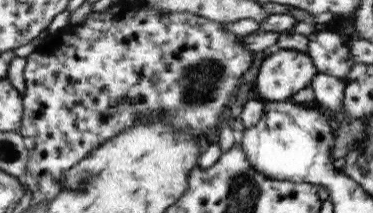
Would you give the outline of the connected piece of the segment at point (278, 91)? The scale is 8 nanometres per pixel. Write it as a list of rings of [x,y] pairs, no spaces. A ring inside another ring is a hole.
[[[272,49],[262,62],[256,81],[256,95],[264,101],[288,101],[301,89],[307,89],[319,73],[313,59],[293,49]]]

